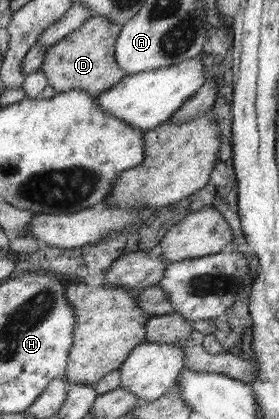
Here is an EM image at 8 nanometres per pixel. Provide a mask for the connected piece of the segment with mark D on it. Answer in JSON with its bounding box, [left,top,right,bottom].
[39,16,126,96]

